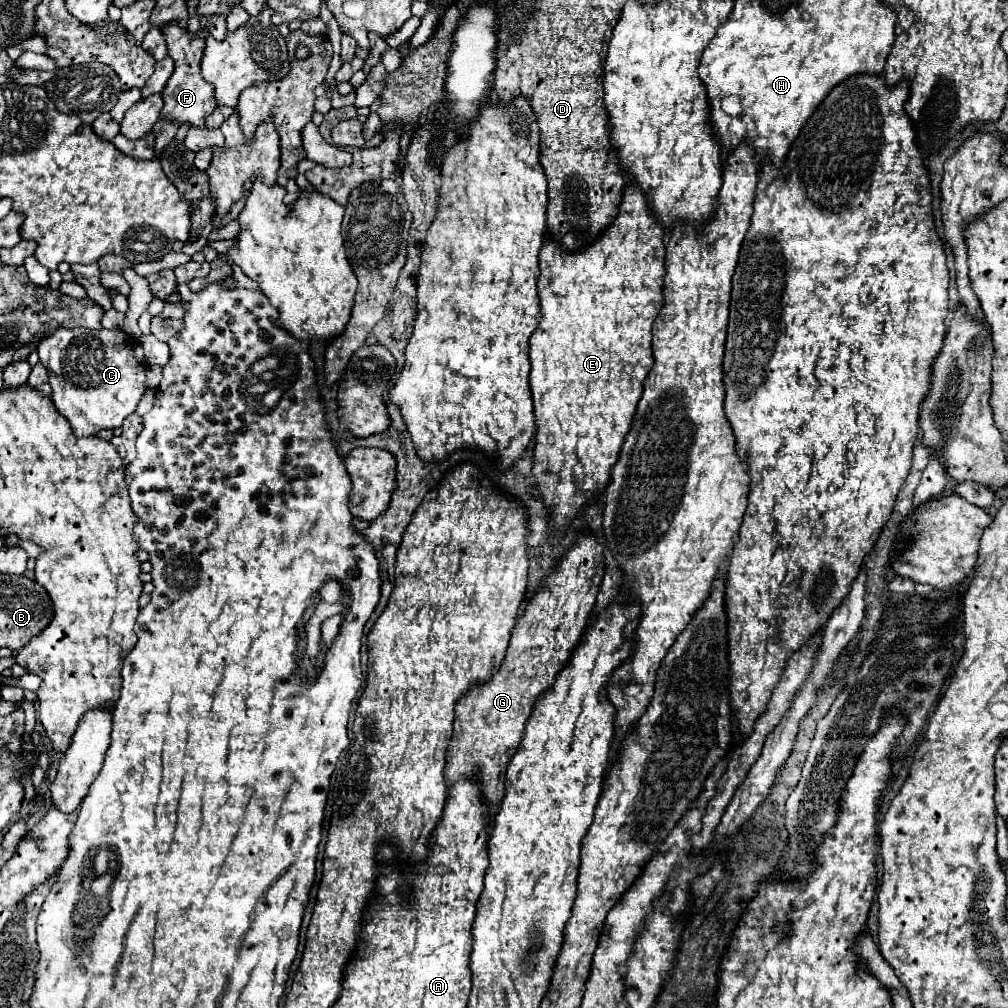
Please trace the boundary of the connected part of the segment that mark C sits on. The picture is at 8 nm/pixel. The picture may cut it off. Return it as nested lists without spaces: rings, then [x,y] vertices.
[[[59,328],[39,342],[39,360],[49,370],[49,384],[53,388],[51,400],[55,408],[71,422],[75,434],[91,436],[103,428],[119,428],[123,420],[135,412],[145,386],[145,356],[141,344],[123,330],[89,330],[89,328]]]

